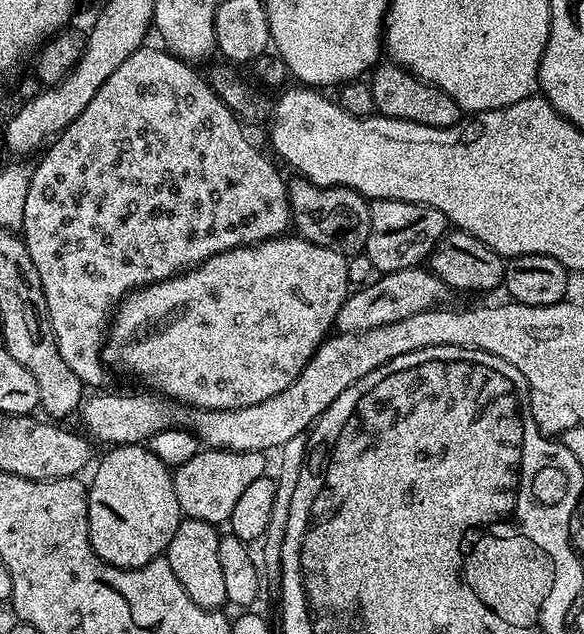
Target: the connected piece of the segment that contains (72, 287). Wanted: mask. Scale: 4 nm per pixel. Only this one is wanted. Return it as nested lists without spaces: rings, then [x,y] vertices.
[[[144,44],[104,84],[100,84],[100,92],[92,96],[88,108],[68,124],[62,133],[57,135],[45,147],[46,155],[33,167],[28,184],[27,200],[24,205],[24,216],[20,237],[26,243],[28,256],[32,256],[32,264],[36,264],[36,272],[40,272],[40,284],[46,301],[46,311],[50,317],[50,327],[56,340],[56,348],[60,348],[60,356],[80,376],[83,387],[102,388],[106,382],[106,366],[102,363],[102,341],[108,338],[108,323],[112,311],[128,294],[133,294],[140,286],[150,286],[153,282],[162,282],[165,278],[173,278],[179,272],[185,272],[198,266],[204,260],[216,256],[225,250],[237,246],[255,246],[258,242],[266,242],[269,238],[285,235],[292,226],[290,213],[290,196],[287,179],[278,175],[278,170],[246,139],[243,123],[220,101],[209,81],[197,74],[191,63],[171,54],[157,45]]]

